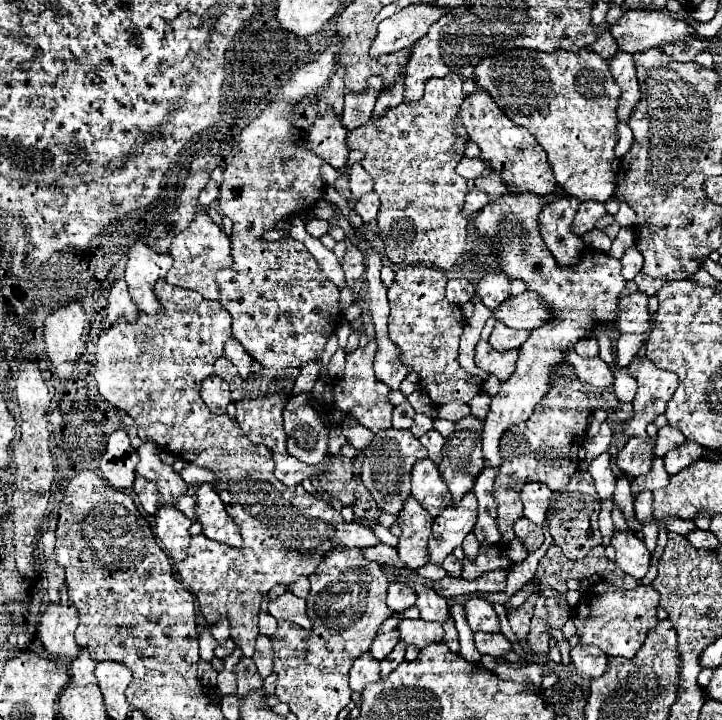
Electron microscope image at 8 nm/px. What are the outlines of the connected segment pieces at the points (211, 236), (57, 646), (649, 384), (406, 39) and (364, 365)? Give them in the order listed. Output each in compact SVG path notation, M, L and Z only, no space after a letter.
M204 210L196 212L196 216L190 222L190 226L186 230L182 230L172 240L170 254L174 258L174 264L172 264L172 268L166 274L166 282L168 284L180 286L180 288L188 288L188 290L196 290L208 300L218 300L220 298L214 274L218 270L222 270L222 268L232 268L230 238L224 234L222 224L214 224Z
M66 588L60 590L60 602L50 604L42 612L42 620L38 624L38 634L50 656L60 658L76 658L80 646L74 640L74 632L78 626L78 610L70 602Z
M634 358L628 366L638 382L638 394L634 400L634 418L624 424L628 436L646 436L646 426L664 414L668 400L678 388L678 376L668 370L660 370L648 358Z
M432 4L408 6L394 16L382 20L378 26L378 36L372 42L370 56L382 56L396 52L400 48L410 48L416 40L426 36L428 28L446 14L444 8Z
M372 338L364 348L358 348L352 354L346 354L344 378L332 384L332 394L334 394L332 410L348 414L348 416L354 416L362 426L366 426L374 434L392 426L390 418L392 418L392 410L394 410L394 406L388 400L390 388L386 384L378 382L376 376L374 376L374 370L372 370L376 348L378 348L376 338Z

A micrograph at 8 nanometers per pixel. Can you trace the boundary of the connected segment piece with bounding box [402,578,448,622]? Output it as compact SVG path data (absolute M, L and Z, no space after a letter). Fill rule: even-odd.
M402 578L402 582L410 584L410 588L416 590L418 594L418 600L416 600L416 606L420 608L422 612L422 620L426 622L444 622L448 618L448 604L446 604L446 598L438 596L432 588L426 588L424 584L416 584L412 582L410 578Z

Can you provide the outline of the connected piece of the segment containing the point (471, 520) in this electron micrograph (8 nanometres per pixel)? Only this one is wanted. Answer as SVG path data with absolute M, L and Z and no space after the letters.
M474 490L465 494L460 504L446 507L441 515L433 520L427 548L430 562L442 564L442 560L448 554L452 554L452 550L458 544L462 544L464 536L474 530L476 516L478 516L478 500L474 496Z

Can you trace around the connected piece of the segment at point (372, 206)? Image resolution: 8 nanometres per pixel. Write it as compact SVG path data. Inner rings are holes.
M370 192L370 194L362 196L362 198L356 202L356 206L354 206L356 214L360 214L364 222L372 222L372 220L376 220L376 216L378 216L378 208L380 208L380 200L378 200L376 192Z

